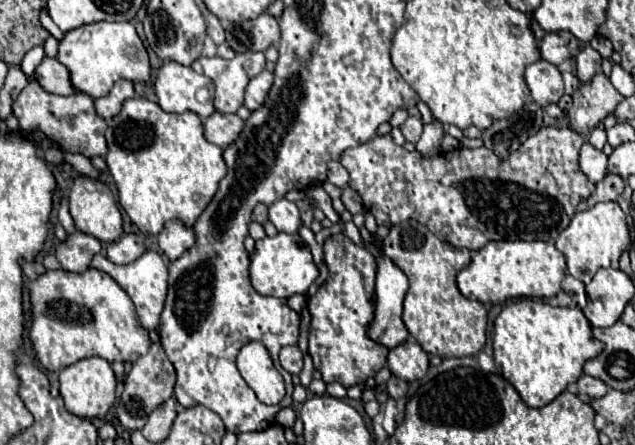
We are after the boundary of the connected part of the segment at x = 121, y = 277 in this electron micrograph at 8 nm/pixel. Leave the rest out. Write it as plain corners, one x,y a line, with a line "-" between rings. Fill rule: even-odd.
148,250
138,260
134,260
132,264
112,264
106,256
96,254
92,260
92,266
108,272
124,288
124,292
132,298
136,312
138,312
138,318
140,318
144,328
154,330
160,324
160,312
164,308
166,290
168,290
168,268
166,268
166,264
158,252

